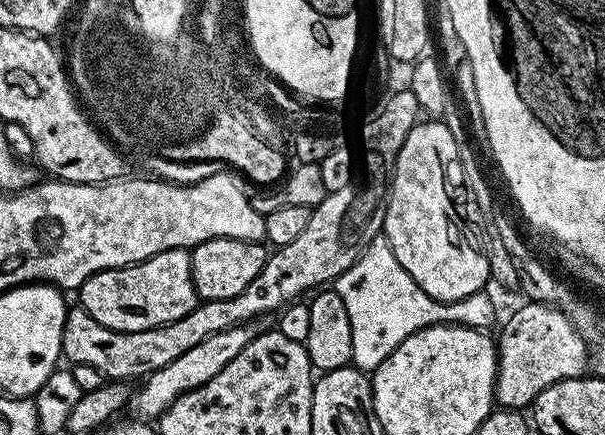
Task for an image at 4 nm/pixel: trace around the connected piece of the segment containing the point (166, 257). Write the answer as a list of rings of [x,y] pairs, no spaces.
[[[189,249],[160,252],[135,266],[96,272],[82,285],[81,294],[81,309],[86,310],[92,320],[125,334],[167,326],[169,322],[188,316],[200,301],[190,272]]]

